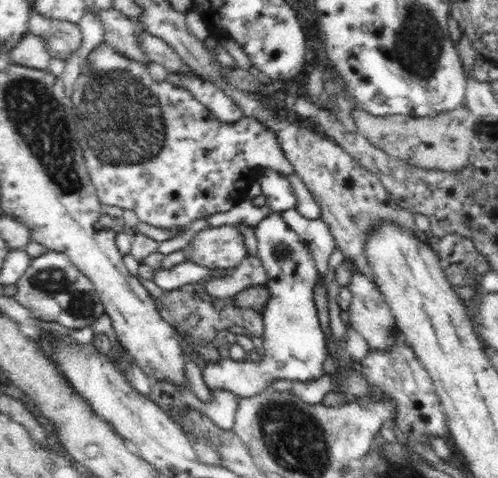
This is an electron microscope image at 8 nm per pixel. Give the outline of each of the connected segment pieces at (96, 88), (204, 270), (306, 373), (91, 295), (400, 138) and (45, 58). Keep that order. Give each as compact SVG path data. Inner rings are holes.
M102 42L102 44L89 52L87 61L82 66L81 73L73 84L71 101L77 122L77 137L83 150L87 171L90 173L90 178L92 183L94 183L100 202L108 204L108 206L119 206L120 208L134 211L142 222L156 226L156 228L166 228L166 230L186 229L198 218L206 218L211 214L216 214L216 212L226 212L230 208L234 208L235 204L224 204L224 202L230 200L230 194L232 194L230 190L236 186L236 180L242 180L242 176L248 176L244 170L250 170L252 166L266 166L266 168L274 169L286 176L294 173L293 166L279 147L277 136L273 132L268 131L258 120L243 116L234 124L221 122L212 114L212 111L196 100L188 89L176 87L168 80L158 82L152 79L148 74L145 63L120 55L108 43Z
M185 260L169 269L161 268L154 271L152 282L155 282L164 291L180 288L185 284L194 284L208 276L212 276L216 269L200 266L195 262Z
M270 212L253 229L257 238L257 256L266 269L266 286L271 296L262 312L265 327L262 346L265 351L264 358L258 362L258 372L269 388L276 380L318 380L326 375L324 360L330 358L330 353L315 305L314 290L319 277L314 256L280 213ZM278 246L287 250L281 257L276 255Z
M46 251L33 258L26 272L15 283L15 299L36 319L58 322L69 329L90 327L104 313L102 301L90 279L62 252ZM60 270L60 272L56 272Z
M458 105L452 111L444 111L438 116L415 118L414 116L373 116L358 106L350 113L358 132L376 148L405 163L423 169L457 172L470 160L471 150L477 143L474 134L477 119L469 107Z
M30 30L7 52L10 64L48 70L52 57L44 41Z

